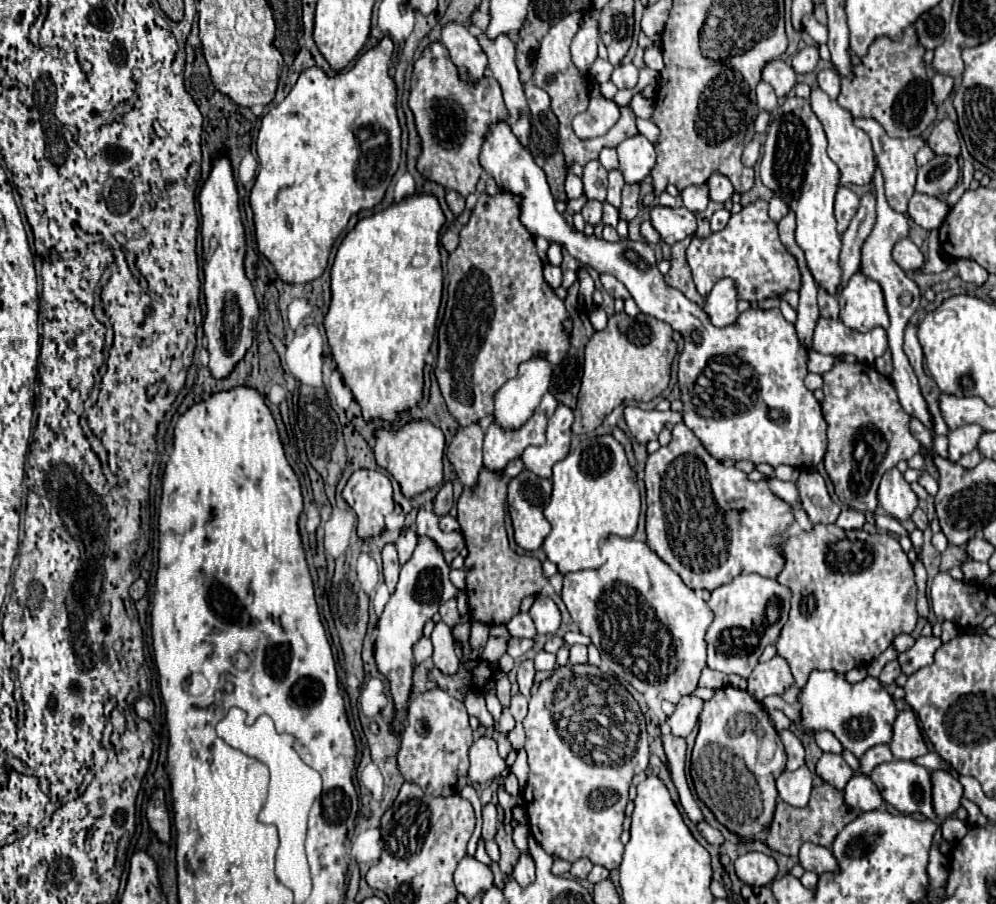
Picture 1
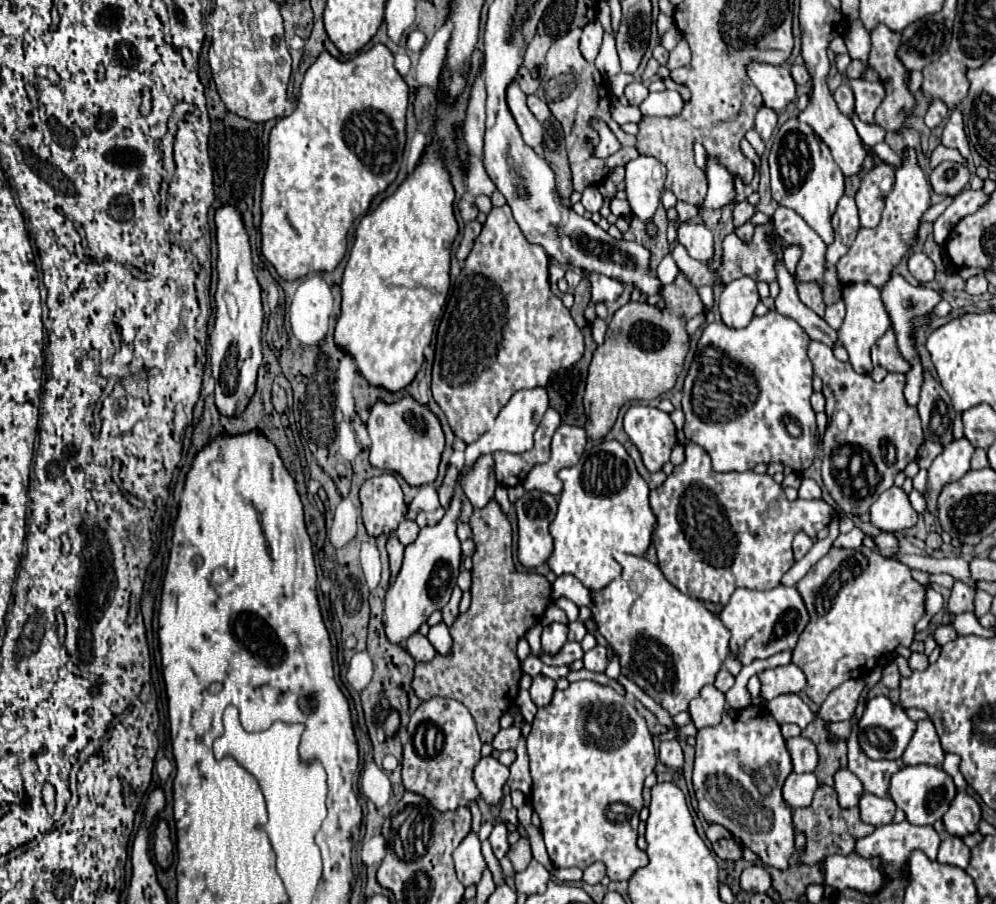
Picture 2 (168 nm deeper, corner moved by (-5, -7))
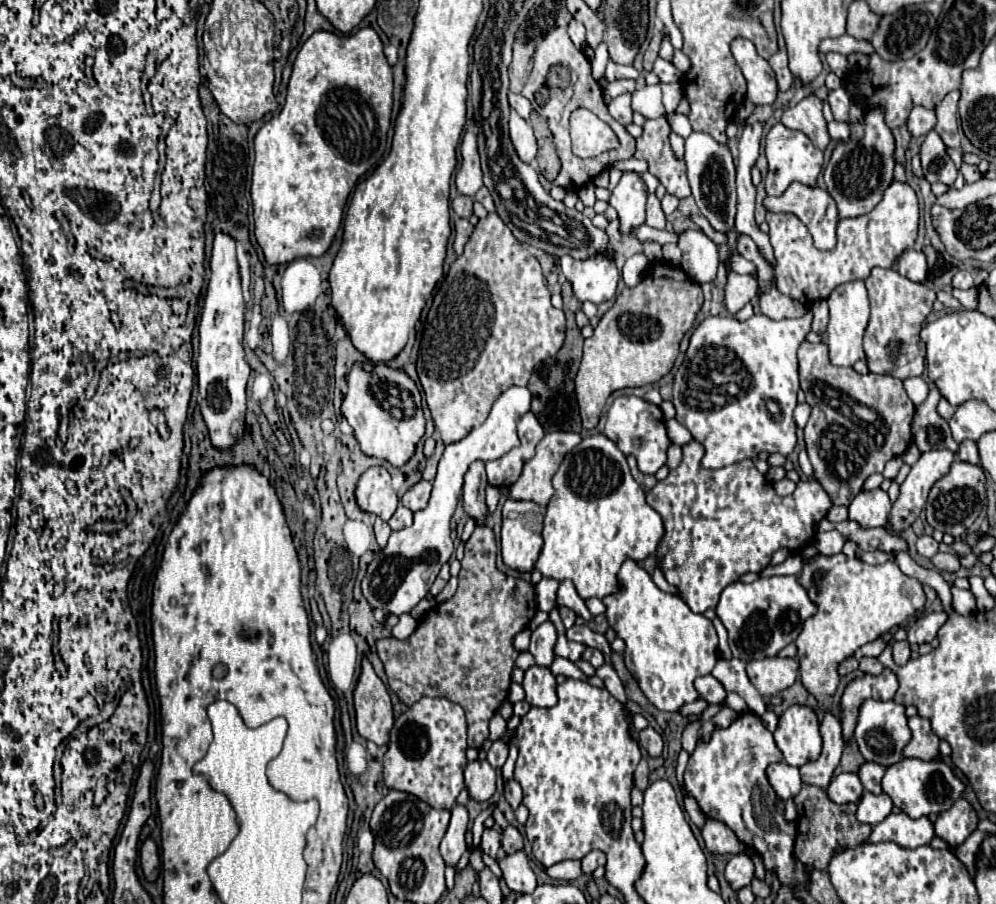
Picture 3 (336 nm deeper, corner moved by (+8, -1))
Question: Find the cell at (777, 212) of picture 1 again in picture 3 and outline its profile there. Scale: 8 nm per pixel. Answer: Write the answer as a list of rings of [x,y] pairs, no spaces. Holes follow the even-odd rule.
[[[894,180],[872,212],[838,222],[838,244],[830,252],[822,252],[812,244],[808,228],[794,214],[766,214],[766,222],[770,224],[770,244],[776,258],[778,292],[810,306],[812,300],[826,300],[844,282],[866,280],[874,266],[892,268],[902,252],[916,242],[918,198],[906,182]]]

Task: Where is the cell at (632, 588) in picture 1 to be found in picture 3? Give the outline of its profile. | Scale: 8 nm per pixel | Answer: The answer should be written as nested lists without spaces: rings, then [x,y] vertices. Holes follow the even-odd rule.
[[[634,560],[622,564],[618,584],[620,592],[604,598],[604,604],[610,626],[626,642],[626,668],[658,710],[680,712],[684,704],[698,700],[694,680],[710,674],[718,662],[716,630],[704,614],[694,614],[682,598],[662,592]]]

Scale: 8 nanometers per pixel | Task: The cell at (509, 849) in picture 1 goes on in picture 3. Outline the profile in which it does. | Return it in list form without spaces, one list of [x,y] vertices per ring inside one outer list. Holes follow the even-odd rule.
[[[508,826],[504,832],[502,832],[502,850],[506,852],[506,854],[514,854],[514,852],[518,852],[518,850],[522,850],[522,834],[518,832],[518,828],[514,828],[514,826]]]

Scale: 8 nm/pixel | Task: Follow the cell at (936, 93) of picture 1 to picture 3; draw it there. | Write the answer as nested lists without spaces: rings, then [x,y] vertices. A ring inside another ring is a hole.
[[[916,106],[916,108],[912,108],[906,126],[908,126],[910,136],[914,136],[914,138],[926,136],[936,126],[936,114],[934,114],[934,110],[926,110],[922,106]]]

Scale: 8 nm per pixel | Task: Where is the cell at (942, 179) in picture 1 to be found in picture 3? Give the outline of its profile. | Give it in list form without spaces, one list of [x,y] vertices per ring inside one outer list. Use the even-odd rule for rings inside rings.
[[[932,130],[926,134],[926,140],[920,146],[920,160],[922,160],[922,170],[926,180],[932,182],[942,182],[952,186],[956,180],[956,166],[952,158],[946,152],[946,146],[942,138]]]

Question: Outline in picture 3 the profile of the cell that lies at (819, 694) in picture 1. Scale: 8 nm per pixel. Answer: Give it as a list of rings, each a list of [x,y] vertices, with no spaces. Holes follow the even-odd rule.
[[[866,700],[860,706],[860,716],[858,716],[858,726],[856,726],[854,738],[856,738],[856,744],[860,746],[862,756],[868,762],[876,762],[876,764],[888,768],[904,758],[902,750],[910,742],[910,728],[906,724],[908,718],[906,718],[904,710],[906,710],[906,706],[898,704],[894,700],[890,700],[890,702]]]

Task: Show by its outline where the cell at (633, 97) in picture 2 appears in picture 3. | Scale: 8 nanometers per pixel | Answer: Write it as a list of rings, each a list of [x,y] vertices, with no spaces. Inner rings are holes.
[[[622,94],[622,96],[618,96],[618,98],[614,98],[612,102],[610,102],[610,106],[608,106],[608,110],[610,110],[610,114],[620,122],[620,124],[624,124],[624,126],[628,126],[628,124],[632,124],[632,108],[630,108],[630,96],[632,94]]]

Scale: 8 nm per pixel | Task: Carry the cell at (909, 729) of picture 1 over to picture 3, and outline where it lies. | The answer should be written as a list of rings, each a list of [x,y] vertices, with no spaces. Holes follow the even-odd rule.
[[[914,716],[908,720],[908,726],[912,730],[912,740],[906,746],[904,756],[918,758],[918,760],[936,760],[940,756],[938,752],[940,738],[932,732],[930,722],[926,718]]]

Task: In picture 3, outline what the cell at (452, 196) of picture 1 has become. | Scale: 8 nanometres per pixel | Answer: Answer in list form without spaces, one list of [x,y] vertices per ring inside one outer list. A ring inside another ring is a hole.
[[[458,196],[452,200],[452,208],[460,218],[470,218],[472,216],[472,198]]]

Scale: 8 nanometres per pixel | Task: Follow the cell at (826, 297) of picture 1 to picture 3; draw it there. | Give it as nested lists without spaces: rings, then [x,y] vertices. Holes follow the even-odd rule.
[[[792,182],[784,194],[780,196],[766,196],[764,208],[768,212],[786,212],[790,210],[796,214],[810,230],[814,242],[828,244],[822,248],[832,248],[830,244],[836,242],[836,224],[838,224],[838,210],[834,200],[826,190],[804,186],[800,182]]]

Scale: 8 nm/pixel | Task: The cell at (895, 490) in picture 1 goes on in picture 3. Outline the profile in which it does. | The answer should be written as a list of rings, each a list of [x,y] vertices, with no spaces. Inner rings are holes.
[[[876,488],[872,492],[860,492],[850,508],[850,520],[860,524],[860,528],[876,528],[876,526],[884,526],[888,512],[890,512],[890,498],[884,490]]]

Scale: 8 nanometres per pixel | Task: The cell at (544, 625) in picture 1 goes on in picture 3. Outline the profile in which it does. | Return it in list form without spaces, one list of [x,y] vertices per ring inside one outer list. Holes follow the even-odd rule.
[[[548,620],[548,622],[540,624],[532,632],[532,642],[530,642],[528,652],[534,656],[534,660],[536,660],[538,666],[550,666],[554,662],[554,658],[556,658],[554,644],[556,644],[556,628]]]

